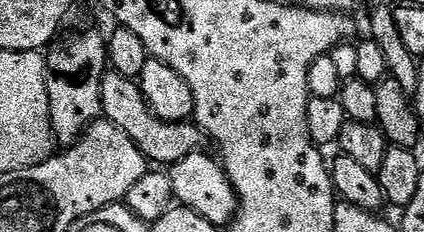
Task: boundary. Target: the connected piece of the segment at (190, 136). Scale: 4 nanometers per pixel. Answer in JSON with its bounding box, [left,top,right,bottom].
[101,71,207,167]

